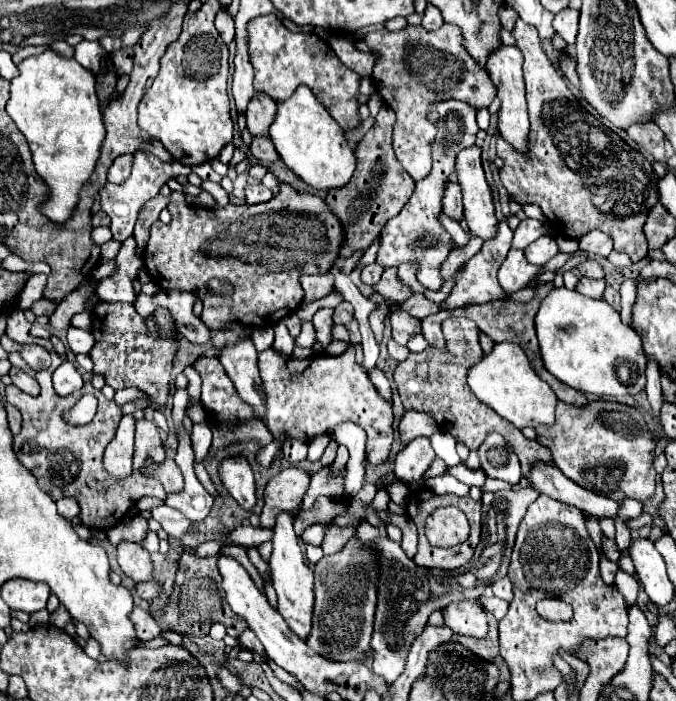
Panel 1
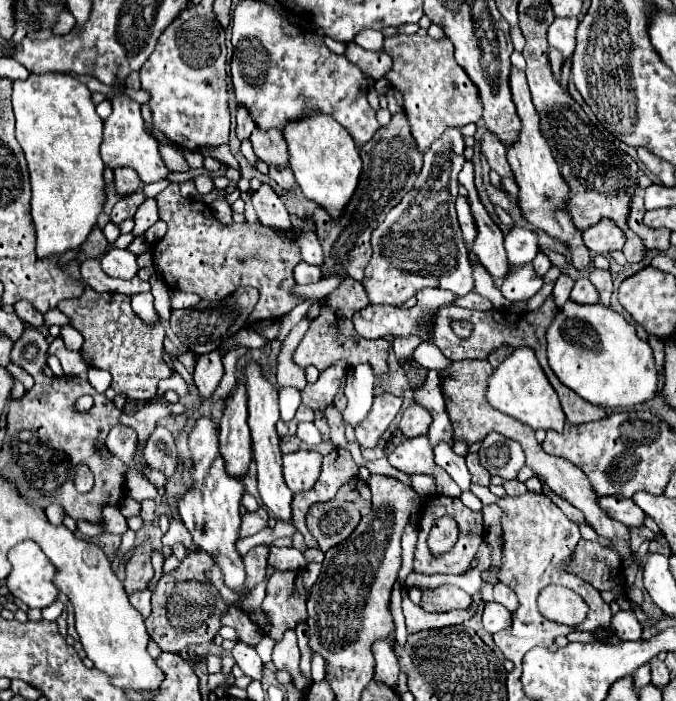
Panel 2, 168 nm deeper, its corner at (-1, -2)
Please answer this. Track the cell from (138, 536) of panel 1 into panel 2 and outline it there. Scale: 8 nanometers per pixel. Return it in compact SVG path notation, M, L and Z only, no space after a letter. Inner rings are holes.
M152 499L142 501L142 509L140 509L140 517L144 521L144 525L150 525L156 521L156 503Z

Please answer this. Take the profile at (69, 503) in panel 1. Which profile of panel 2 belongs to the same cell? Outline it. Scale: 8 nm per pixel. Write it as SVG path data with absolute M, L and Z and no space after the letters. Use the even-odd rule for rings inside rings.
M50 505L50 507L46 509L46 517L48 517L48 521L50 521L52 525L62 525L62 519L66 517L66 511L64 511L62 507L58 507L58 505Z

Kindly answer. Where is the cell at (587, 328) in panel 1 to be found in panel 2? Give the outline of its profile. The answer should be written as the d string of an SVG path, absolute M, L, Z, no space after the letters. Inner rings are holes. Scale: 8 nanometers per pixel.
M566 301L552 319L546 341L548 363L556 377L594 405L618 409L644 403L656 395L658 373L650 345L638 339L634 325L602 303L576 305Z

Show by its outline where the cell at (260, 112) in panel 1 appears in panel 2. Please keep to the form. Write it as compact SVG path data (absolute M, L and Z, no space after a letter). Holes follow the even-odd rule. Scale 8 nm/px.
M258 127L252 131L250 135L254 153L268 165L288 165L288 149L286 149L286 141L282 137L282 133L278 133L278 129L270 129L270 131L260 131Z

